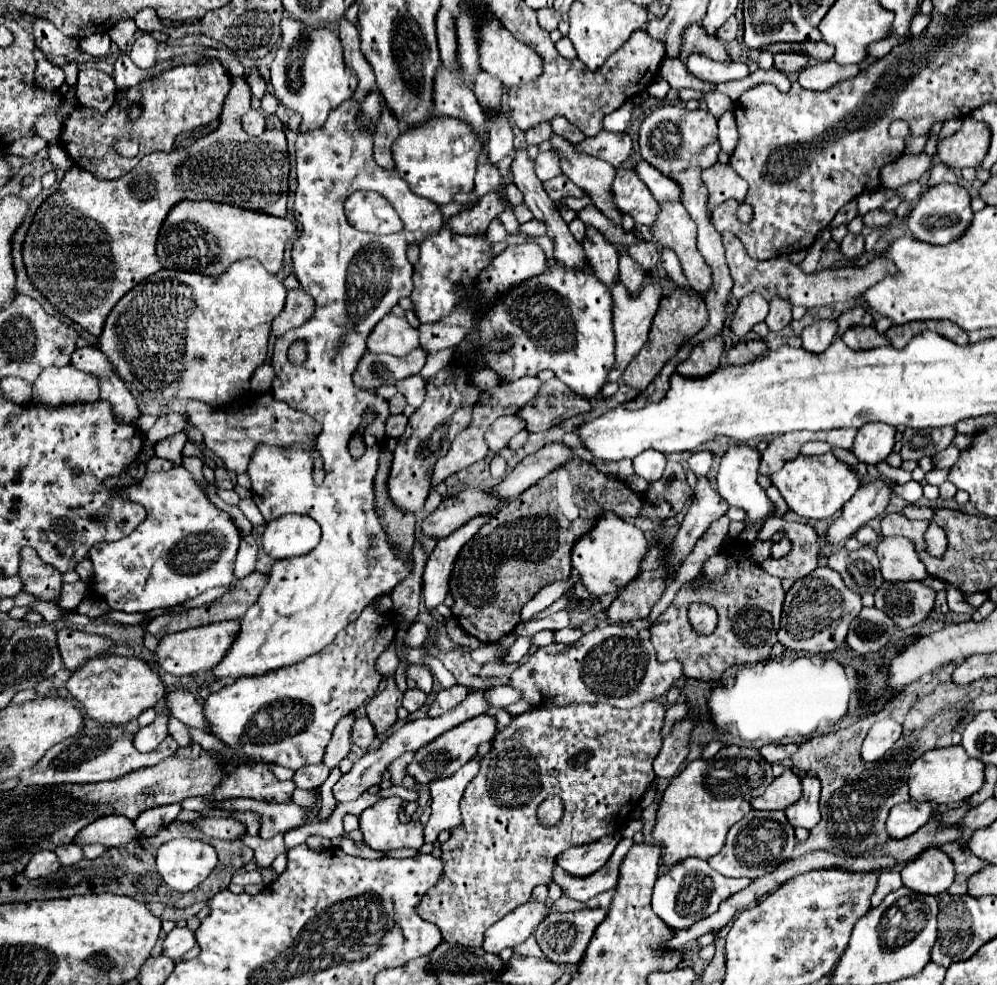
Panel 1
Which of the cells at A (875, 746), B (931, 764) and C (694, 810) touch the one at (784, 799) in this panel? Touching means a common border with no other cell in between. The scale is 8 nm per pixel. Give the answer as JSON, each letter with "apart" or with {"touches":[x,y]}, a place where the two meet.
{"A":"apart","B":"apart","C":{"touches":[761,794]}}

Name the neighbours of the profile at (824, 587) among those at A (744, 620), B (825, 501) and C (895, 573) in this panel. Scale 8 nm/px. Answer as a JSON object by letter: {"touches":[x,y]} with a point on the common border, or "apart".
{"A":{"touches":[781,617]},"B":"apart","C":"apart"}

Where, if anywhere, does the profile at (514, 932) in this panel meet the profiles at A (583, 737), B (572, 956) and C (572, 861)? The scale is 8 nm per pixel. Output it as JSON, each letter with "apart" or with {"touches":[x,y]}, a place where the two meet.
{"A":{"touches":[500,919]},"B":{"touches":[539,923]},"C":"apart"}

